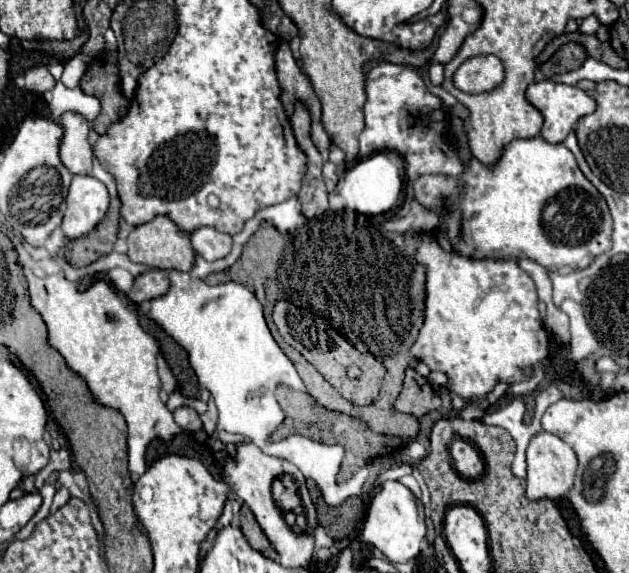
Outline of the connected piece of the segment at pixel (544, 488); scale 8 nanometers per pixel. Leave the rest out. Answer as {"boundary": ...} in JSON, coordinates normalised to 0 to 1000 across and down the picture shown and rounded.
{"boundary":[[[866,752],[857,756],[838,780],[838,867],[847,874],[898,871],[911,850],[914,822],[917,822],[914,787],[889,763]]]}

